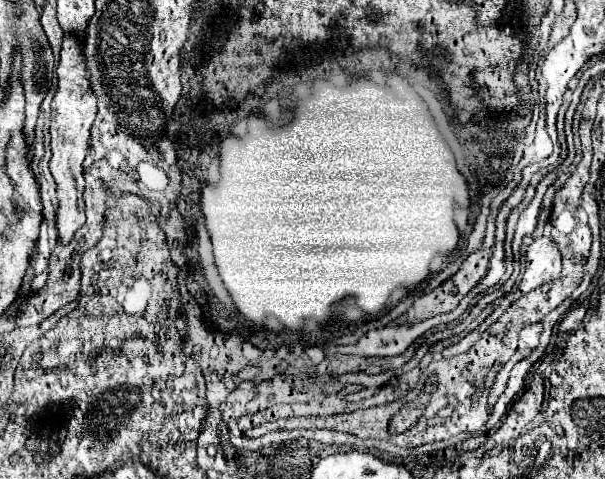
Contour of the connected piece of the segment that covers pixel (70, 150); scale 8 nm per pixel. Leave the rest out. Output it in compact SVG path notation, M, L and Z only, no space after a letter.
M63 36L61 44L61 60L57 66L57 92L51 102L51 174L57 182L57 232L59 240L69 242L73 234L85 224L85 204L83 204L83 160L89 148L89 130L93 126L97 114L97 96L91 90L91 82L87 76L83 40L77 36Z

